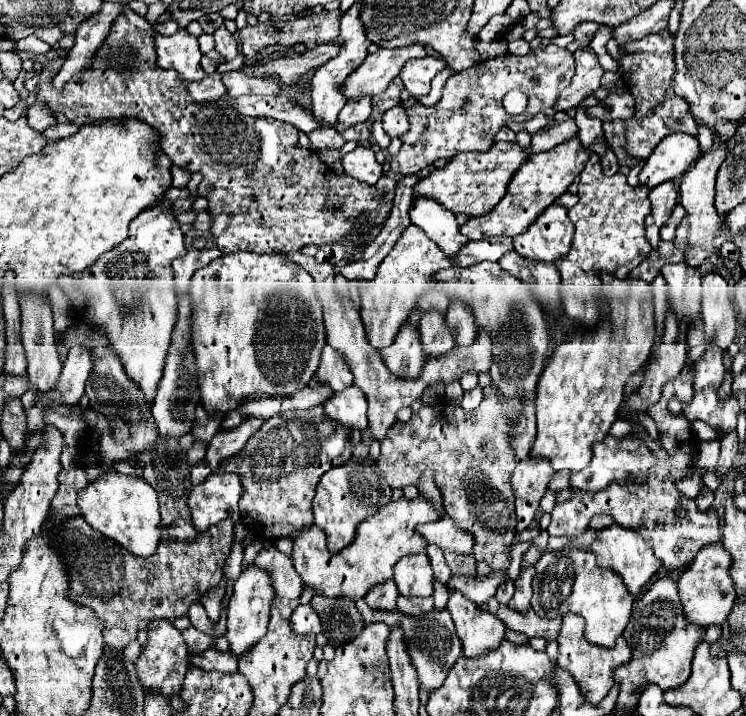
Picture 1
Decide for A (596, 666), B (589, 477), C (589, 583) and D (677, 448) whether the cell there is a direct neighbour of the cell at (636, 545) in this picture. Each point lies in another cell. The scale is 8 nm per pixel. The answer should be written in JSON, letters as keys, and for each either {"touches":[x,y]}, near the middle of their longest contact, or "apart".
{"A":"apart","B":"apart","C":{"touches":[614,572]},"D":{"touches":[643,539]}}

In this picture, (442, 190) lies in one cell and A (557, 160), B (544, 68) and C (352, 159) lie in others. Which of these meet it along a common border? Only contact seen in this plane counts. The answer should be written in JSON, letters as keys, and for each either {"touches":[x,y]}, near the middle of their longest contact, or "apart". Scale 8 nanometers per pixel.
{"A":{"touches":[504,193]},"B":{"touches":[471,151]},"C":"apart"}

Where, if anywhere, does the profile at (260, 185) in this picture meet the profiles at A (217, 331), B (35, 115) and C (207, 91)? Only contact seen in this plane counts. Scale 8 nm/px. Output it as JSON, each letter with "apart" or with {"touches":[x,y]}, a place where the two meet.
{"A":{"touches":[252,252]},"B":{"touches":[46,105]},"C":{"touches":[194,99]}}

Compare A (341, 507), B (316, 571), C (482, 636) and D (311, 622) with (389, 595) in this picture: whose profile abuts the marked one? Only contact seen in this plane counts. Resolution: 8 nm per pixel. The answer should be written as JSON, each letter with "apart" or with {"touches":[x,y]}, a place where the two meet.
{"A":"apart","B":{"touches":[377,584]},"C":"apart","D":"apart"}

